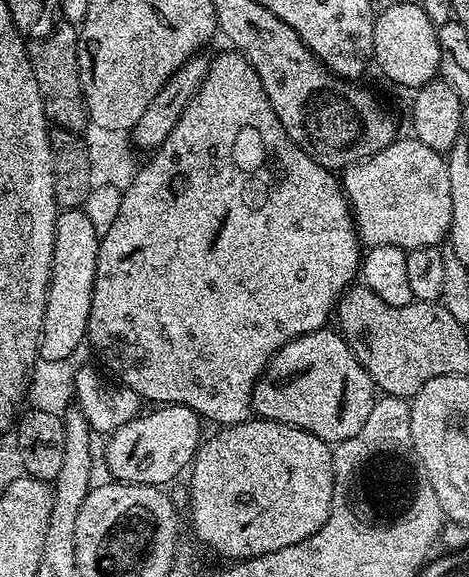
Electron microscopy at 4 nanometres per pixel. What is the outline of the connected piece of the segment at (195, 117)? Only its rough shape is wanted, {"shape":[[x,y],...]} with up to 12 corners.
{"shape":[[209,63],[100,238],[123,387],[250,419],[362,268],[335,171]]}

